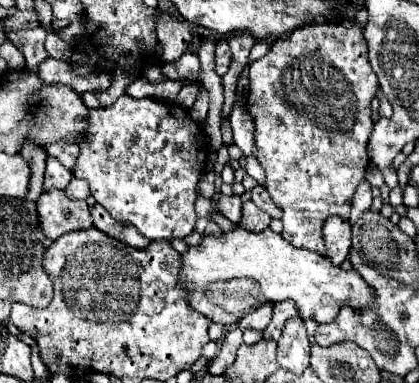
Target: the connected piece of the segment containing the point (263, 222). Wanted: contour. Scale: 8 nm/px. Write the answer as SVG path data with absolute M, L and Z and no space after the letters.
M252 201L243 203L240 227L248 229L248 231L264 231L270 225L270 221L272 219L264 211L260 211Z

